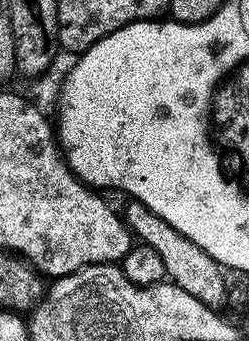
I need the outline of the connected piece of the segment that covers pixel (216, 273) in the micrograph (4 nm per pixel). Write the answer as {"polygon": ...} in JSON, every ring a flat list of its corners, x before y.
{"polygon":[[134,199,126,202,124,208,122,207,123,222,137,241,154,248,160,254,161,260,164,261,167,279,183,288,189,295,196,296,206,307,221,309,226,300,226,282,219,263,194,241,188,240,178,229,172,228,166,220,161,220,160,216,156,216,146,205]]}

